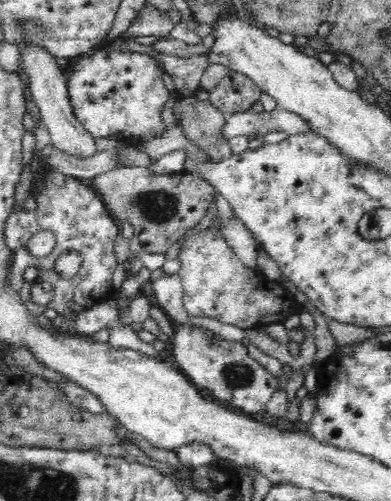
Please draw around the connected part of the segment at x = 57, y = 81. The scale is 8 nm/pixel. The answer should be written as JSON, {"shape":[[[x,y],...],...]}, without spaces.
{"shape":[[[37,46],[20,47],[20,51],[21,67],[28,75],[31,95],[39,107],[43,124],[51,134],[51,143],[78,159],[92,158],[99,152],[96,138],[77,120],[69,100],[67,81],[62,74],[62,68],[56,64],[56,59]]]}

